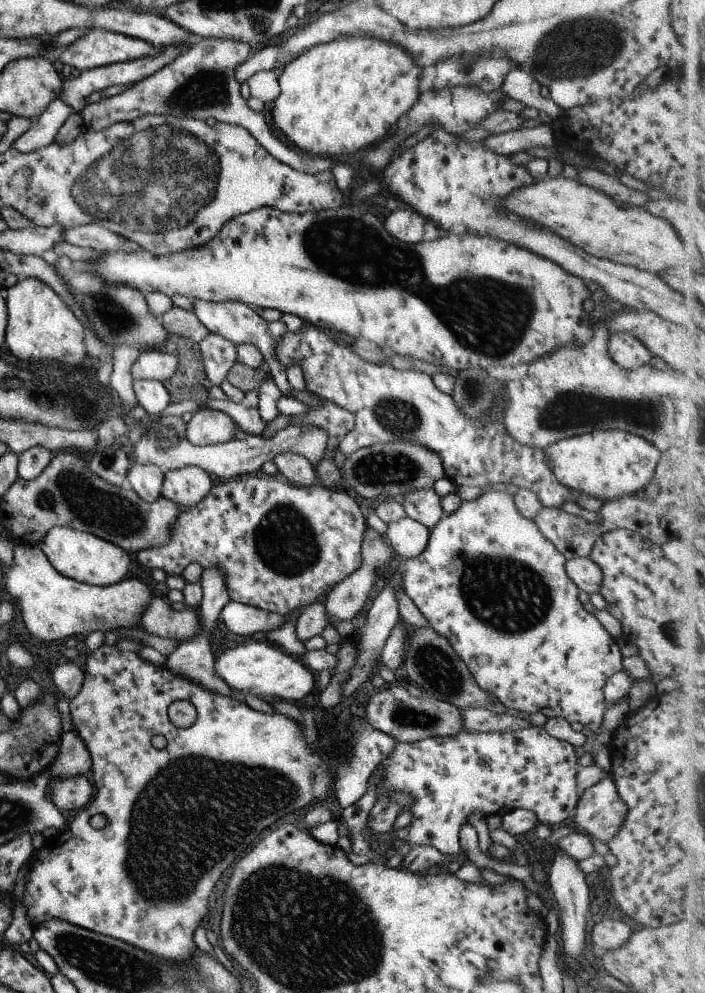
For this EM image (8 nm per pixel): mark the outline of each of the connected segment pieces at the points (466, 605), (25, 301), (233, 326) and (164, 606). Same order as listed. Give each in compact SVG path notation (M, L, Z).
M483 489L482 493L472 501L463 501L450 515L439 519L439 522L430 530L425 548L417 556L403 560L402 591L413 601L422 617L426 618L429 628L448 638L457 656L467 665L477 686L487 693L498 698L507 712L521 716L544 712L547 716L565 718L569 723L579 722L587 730L597 731L600 728L603 712L608 708L603 700L602 687L605 681L622 669L622 657L615 640L603 629L603 626L587 613L577 599L577 586L565 572L566 558L558 552L551 541L548 541L540 532L539 527L530 518L525 518L515 506L514 496L501 490Z
M22 278L6 289L4 301L7 313L4 346L15 358L29 362L59 360L71 365L85 361L84 328L48 284L36 278Z
M195 299L192 304L192 312L208 330L207 332L218 334L230 340L235 346L241 343L253 343L259 349L263 360L268 364L270 379L276 384L282 395L293 399L291 396L293 389L285 379L284 368L274 355L276 353L276 342L280 341L280 336L283 336L286 331L285 324L282 321L265 321L253 308L248 308L246 304L239 301L215 302Z
M152 596L138 625L154 636L186 641L200 632L198 616L196 609L184 606L174 611L163 599Z

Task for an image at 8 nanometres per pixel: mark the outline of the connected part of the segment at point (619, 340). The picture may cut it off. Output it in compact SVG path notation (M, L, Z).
M629 332L610 334L608 355L614 363L625 370L633 370L641 365L654 362L647 347Z

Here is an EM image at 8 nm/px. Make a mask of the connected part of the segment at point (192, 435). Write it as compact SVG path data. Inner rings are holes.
M204 409L193 413L189 422L185 439L197 446L209 446L231 441L237 423L224 412Z

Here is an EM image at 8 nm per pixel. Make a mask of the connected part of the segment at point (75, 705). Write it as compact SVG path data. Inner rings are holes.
M104 644L97 646L86 656L82 675L83 680L78 693L68 700L67 704L73 731L82 740L90 756L91 778L93 778L93 788L95 788L93 798L85 805L85 810L79 810L77 814L72 813L72 819L68 820L65 828L61 828L51 837L44 837L42 843L31 853L27 860L28 869L25 876L26 881L23 884L21 906L25 908L25 914L31 924L49 919L65 921L88 931L122 940L145 952L155 954L159 958L173 960L177 963L179 960L185 960L185 964L187 964L192 959L194 950L197 949L192 940L193 930L199 924L199 920L205 916L205 912L209 910L207 898L209 898L215 882L221 878L223 870L231 864L231 860L237 860L241 856L241 852L245 852L249 848L249 844L259 840L267 830L279 825L287 814L297 812L305 806L311 808L313 805L325 804L324 801L329 798L334 780L333 772L331 772L332 756L322 749L335 744L339 751L343 751L345 740L334 742L334 727L337 724L328 725L325 722L325 716L322 720L318 719L315 724L317 744L309 746L309 744L305 744L303 731L301 731L302 725L296 723L292 718L275 712L268 714L255 711L244 701L236 701L231 697L203 688L185 677L174 675L165 666L151 664L143 660L136 652L119 651ZM175 700L187 700L196 710L195 721L188 728L175 727L167 717L167 706ZM157 734L165 738L166 744L161 749L151 745L151 738ZM95 814L100 814L105 819L103 828L93 828L89 823L89 818Z

